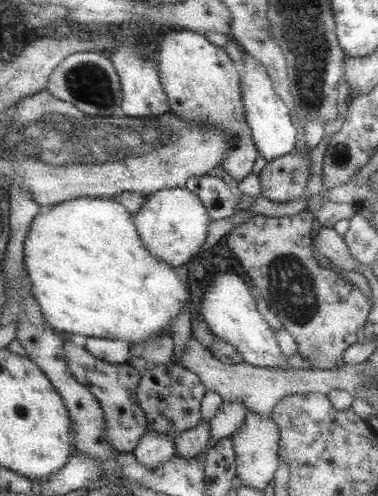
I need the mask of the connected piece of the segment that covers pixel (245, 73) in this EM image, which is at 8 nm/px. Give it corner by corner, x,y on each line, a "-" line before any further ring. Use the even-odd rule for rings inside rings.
244,52
243,59
244,62
239,68
242,72
241,86
245,102
245,120
253,130
253,140
257,148
261,150
261,156
272,163
275,159
284,157
296,149
299,140
298,125
295,124
290,107
274,89
272,77
265,65
247,52

